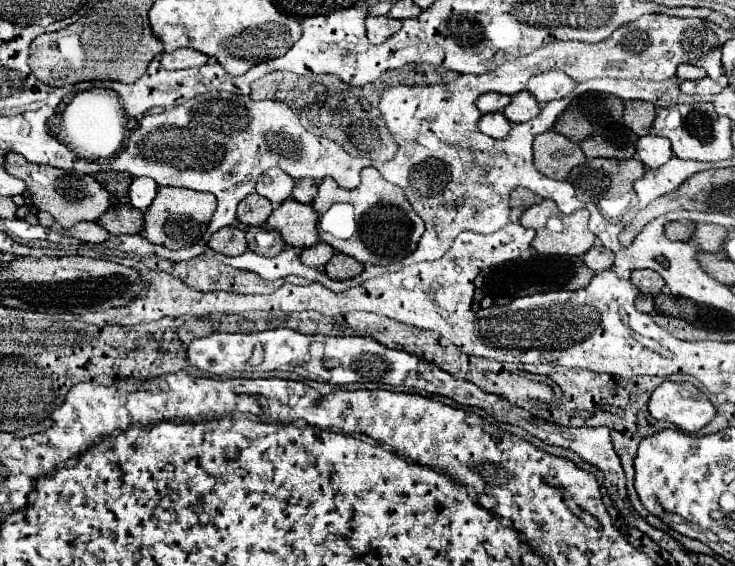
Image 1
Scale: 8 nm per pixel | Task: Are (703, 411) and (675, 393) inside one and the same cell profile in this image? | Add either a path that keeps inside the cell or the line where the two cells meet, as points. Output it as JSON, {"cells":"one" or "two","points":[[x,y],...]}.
{"cells":"one","points":[[685,403]]}

